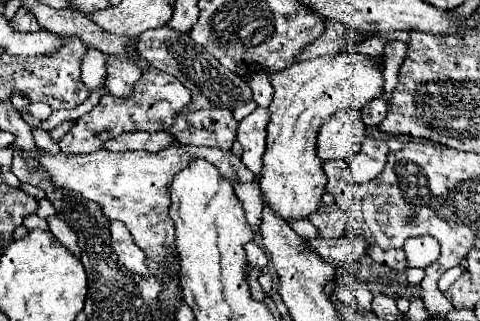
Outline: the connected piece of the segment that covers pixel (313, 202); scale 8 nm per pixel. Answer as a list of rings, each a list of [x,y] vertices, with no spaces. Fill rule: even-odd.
[[[341,52],[291,64],[271,76],[275,94],[269,106],[271,122],[267,126],[267,150],[263,154],[259,188],[263,202],[285,222],[309,218],[309,214],[321,206],[327,176],[323,174],[323,162],[315,152],[317,128],[333,112],[345,108],[361,110],[369,100],[383,94],[385,80],[375,60],[377,58],[363,54]]]

